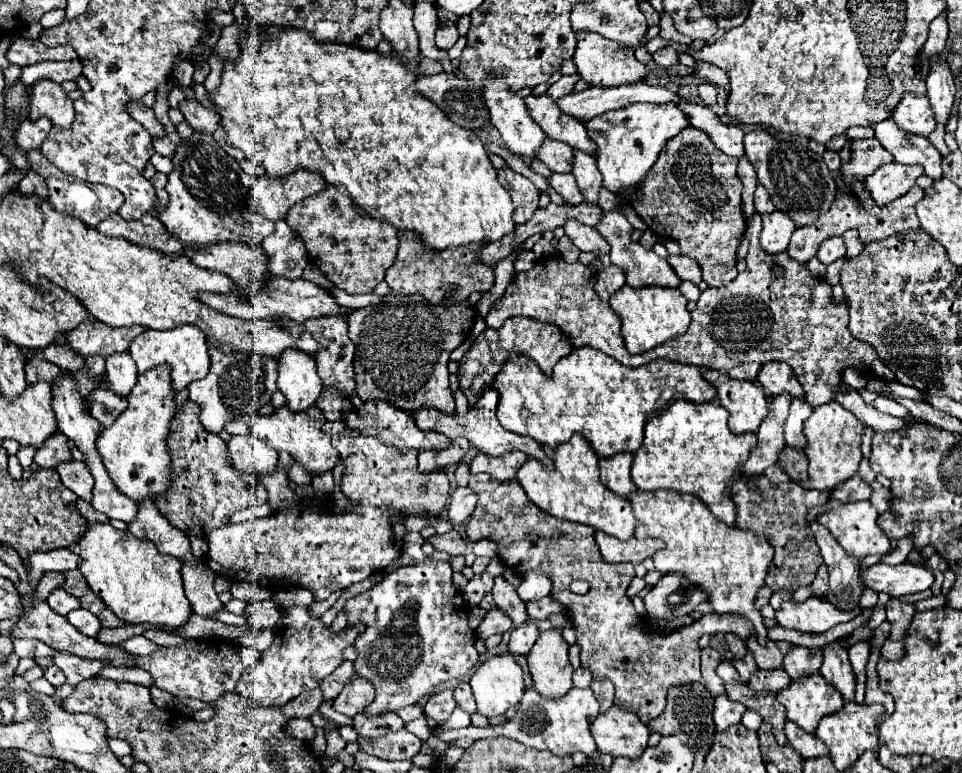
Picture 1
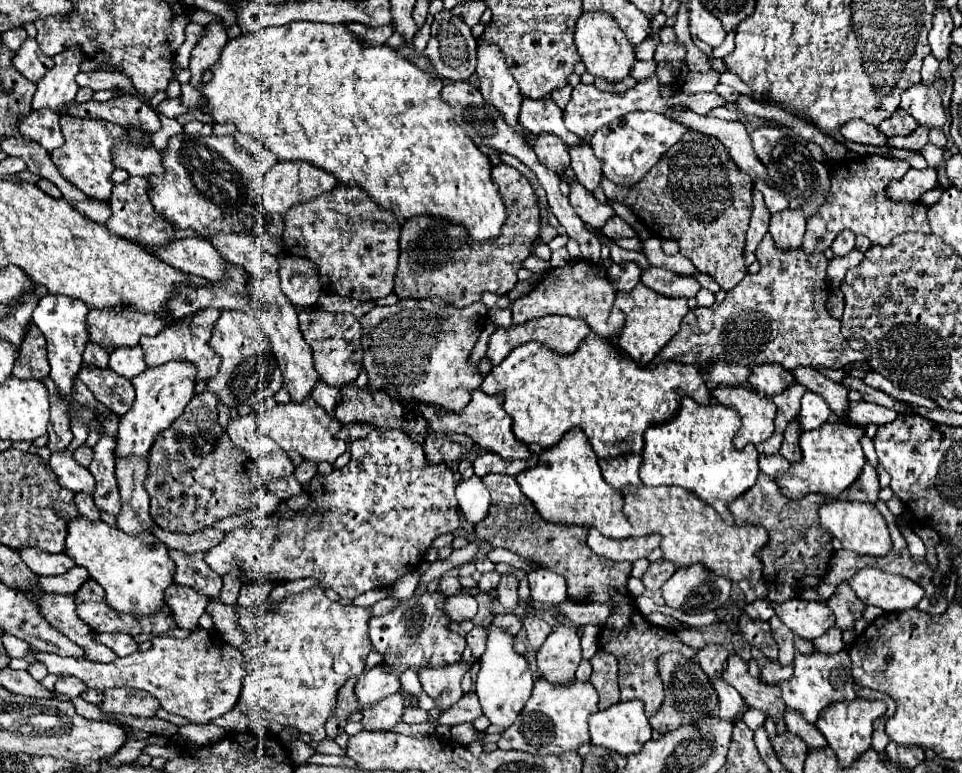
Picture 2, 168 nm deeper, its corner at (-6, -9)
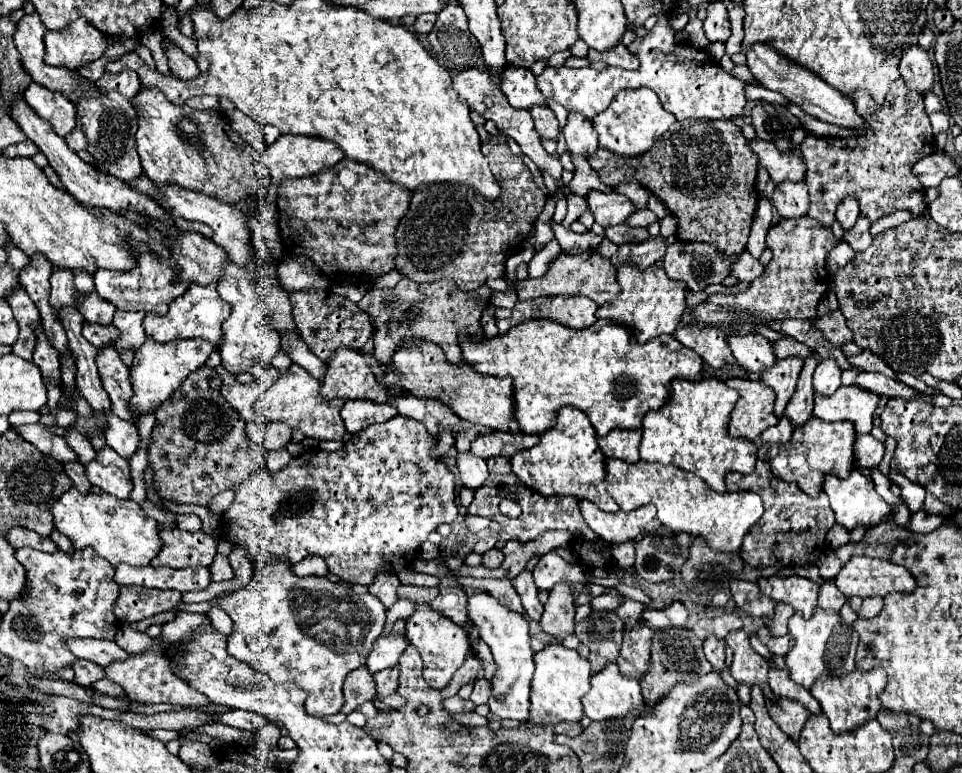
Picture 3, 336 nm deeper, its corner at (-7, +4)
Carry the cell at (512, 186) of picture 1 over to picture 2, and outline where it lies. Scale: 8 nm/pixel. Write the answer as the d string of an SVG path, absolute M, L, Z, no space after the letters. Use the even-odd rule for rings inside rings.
M511 165L493 167L493 181L507 207L507 223L497 239L483 243L467 243L463 227L433 219L413 217L401 227L401 257L399 273L395 277L395 295L401 299L433 299L441 297L453 307L467 307L481 299L481 293L489 291L495 295L507 295L517 283L517 271L529 257L529 247L539 235L539 205L533 187Z

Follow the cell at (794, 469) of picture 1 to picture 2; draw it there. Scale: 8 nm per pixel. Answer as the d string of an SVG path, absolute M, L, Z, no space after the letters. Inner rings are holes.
M791 421L787 431L785 431L785 441L781 445L781 455L789 461L789 463L797 463L803 455L801 455L801 447L799 447L799 421Z

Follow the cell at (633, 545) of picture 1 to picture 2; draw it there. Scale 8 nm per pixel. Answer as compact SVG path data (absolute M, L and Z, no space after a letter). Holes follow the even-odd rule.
M591 529L587 537L587 545L591 551L599 557L605 557L609 561L637 561L641 557L649 557L649 553L659 547L661 537L659 535L649 535L649 537L639 537L639 539L607 539L599 535L599 531Z

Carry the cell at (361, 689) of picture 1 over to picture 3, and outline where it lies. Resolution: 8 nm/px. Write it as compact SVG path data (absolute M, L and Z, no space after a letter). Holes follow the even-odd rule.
M394 632L380 634L380 638L376 638L374 648L372 648L368 662L366 662L366 668L370 670L370 674L376 674L376 672L390 668L390 666L396 666L400 654L404 652L404 648L408 644L410 642L404 634L394 634Z

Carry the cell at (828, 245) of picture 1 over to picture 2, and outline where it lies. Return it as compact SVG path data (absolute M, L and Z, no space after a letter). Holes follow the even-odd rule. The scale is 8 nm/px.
M843 231L837 235L837 239L831 245L831 251L835 257L845 257L855 249L855 235L851 235L851 231Z

